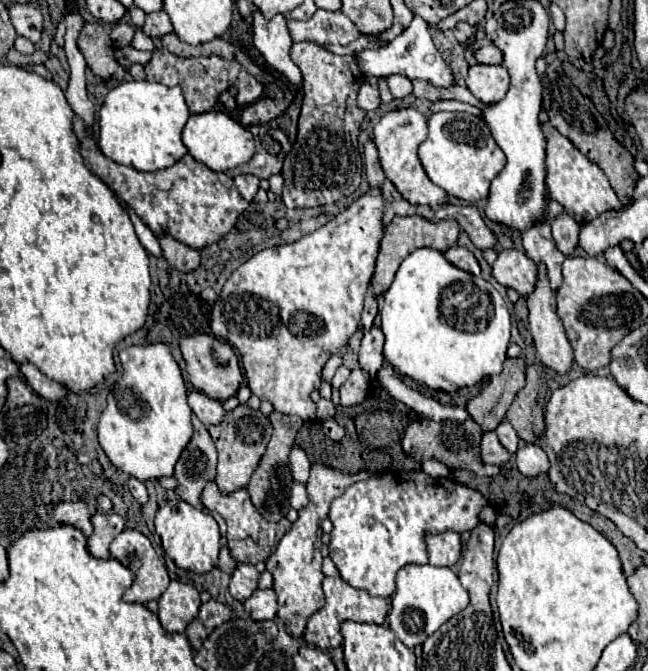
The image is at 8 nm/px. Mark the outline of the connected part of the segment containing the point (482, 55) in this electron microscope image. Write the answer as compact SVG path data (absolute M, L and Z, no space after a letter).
M484 44L482 48L474 52L474 56L478 64L500 64L502 62L502 54L494 44Z

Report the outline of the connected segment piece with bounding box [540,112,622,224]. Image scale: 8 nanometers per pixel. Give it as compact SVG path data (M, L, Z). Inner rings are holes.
M546 112L540 114L540 124L542 124L542 130L546 134L546 142L548 142L548 148L546 148L546 168L548 168L546 188L548 188L550 198L560 202L578 224L588 224L590 220L598 218L602 212L622 208L620 200L616 198L614 190L610 188L606 174L602 172L602 168L598 164L590 162L566 136L562 136L554 126L550 126Z

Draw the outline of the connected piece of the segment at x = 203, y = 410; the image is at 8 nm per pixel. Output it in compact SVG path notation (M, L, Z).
M198 390L188 392L188 404L190 404L192 412L200 418L202 424L210 426L210 424L222 422L222 416L224 416L222 404L214 398L208 398L204 392L198 392Z

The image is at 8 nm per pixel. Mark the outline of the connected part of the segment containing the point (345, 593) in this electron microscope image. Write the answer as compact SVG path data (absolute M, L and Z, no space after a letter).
M340 576L324 578L322 588L324 588L326 604L308 618L308 624L306 624L306 630L304 630L304 640L308 644L314 644L314 646L318 646L322 650L340 646L342 644L340 624L344 620L352 620L352 622L374 622L374 624L384 624L386 622L386 614L388 614L388 602L386 602L386 598L370 596L366 590L352 588Z

